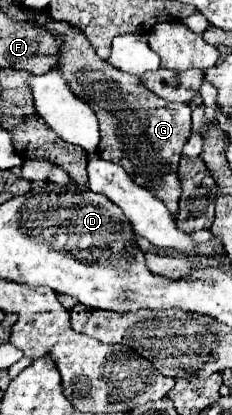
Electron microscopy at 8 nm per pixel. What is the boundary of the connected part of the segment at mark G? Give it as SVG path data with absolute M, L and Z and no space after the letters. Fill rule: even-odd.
M50 20L46 24L50 34L62 38L60 68L70 90L90 106L98 106L96 114L100 120L102 140L98 144L98 154L102 160L112 160L126 168L138 186L148 188L156 198L160 198L170 212L178 210L180 182L178 182L178 162L184 144L192 132L192 110L186 102L168 102L158 98L154 92L146 90L140 80L132 74L116 70L106 60L98 58L88 38L68 22ZM102 106L120 106L120 110L106 110Z

